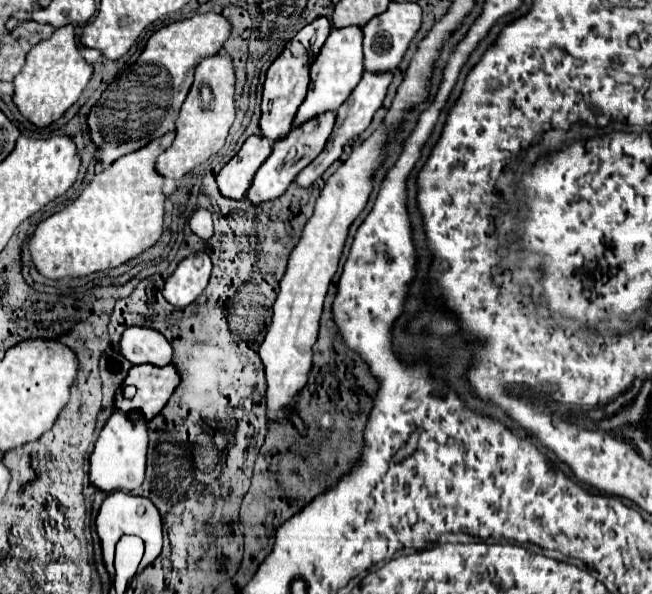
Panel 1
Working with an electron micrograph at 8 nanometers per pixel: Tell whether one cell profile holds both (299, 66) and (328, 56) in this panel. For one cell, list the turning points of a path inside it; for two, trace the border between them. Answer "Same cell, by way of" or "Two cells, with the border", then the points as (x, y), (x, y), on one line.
Two cells, with the border (293, 128), (295, 115), (301, 103), (305, 100), (310, 85), (311, 63), (319, 54), (326, 38), (331, 34), (332, 28)

